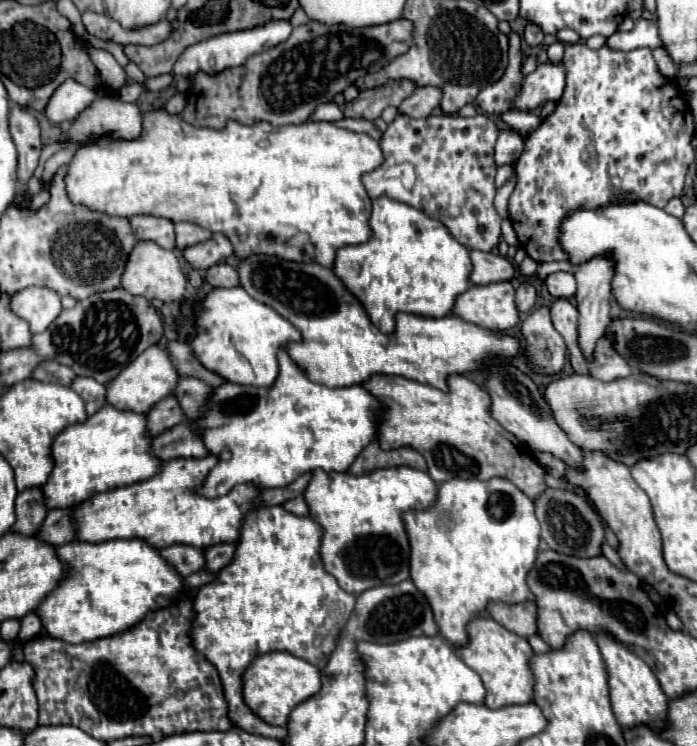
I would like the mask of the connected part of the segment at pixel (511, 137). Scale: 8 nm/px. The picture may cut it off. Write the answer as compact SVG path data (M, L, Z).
M514 129L502 131L498 137L498 143L496 143L496 163L498 165L512 163L522 153L524 153L524 137Z

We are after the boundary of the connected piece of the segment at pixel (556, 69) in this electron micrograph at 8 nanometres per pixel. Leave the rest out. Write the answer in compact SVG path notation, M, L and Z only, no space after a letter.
M546 61L524 79L522 95L518 95L518 103L514 105L520 111L534 111L546 101L558 101L564 93L564 87L566 87L564 63Z

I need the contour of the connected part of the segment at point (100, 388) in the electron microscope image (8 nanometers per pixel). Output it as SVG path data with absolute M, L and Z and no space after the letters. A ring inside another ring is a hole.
M76 377L72 383L72 389L84 399L86 403L86 413L94 415L100 411L108 401L106 401L106 385L98 383L96 379L86 379L86 377Z

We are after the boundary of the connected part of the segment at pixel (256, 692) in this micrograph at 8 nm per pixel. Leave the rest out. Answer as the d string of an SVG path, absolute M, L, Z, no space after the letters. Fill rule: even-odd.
M274 651L270 655L260 655L244 675L244 699L248 707L270 725L288 725L288 715L292 709L310 699L320 691L320 669L304 659L298 659L284 651Z

